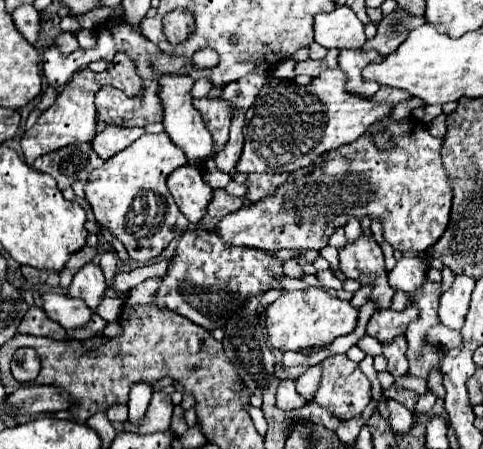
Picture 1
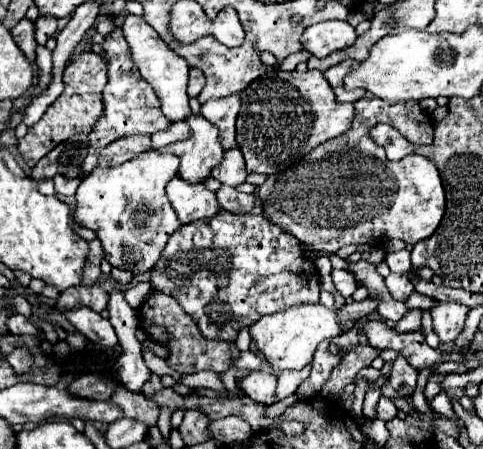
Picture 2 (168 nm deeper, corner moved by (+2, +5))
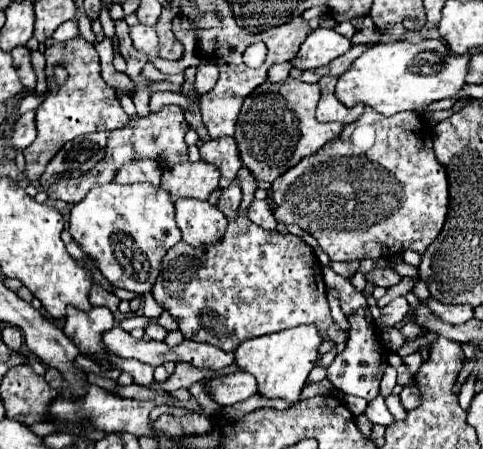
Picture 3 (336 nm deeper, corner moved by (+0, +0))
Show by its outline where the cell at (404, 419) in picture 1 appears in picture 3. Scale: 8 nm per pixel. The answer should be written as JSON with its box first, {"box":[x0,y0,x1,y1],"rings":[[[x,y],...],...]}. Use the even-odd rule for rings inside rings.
{"box":[364,395,394,425],"rings":[[[378,395],[376,399],[372,399],[364,411],[364,415],[374,423],[374,425],[390,425],[390,421],[394,421],[392,413],[388,411],[386,403],[384,403],[384,397]]]}

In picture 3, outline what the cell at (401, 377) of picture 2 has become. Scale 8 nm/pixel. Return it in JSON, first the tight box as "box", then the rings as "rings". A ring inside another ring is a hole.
{"box":[400,385,420,411],"rings":[[[410,385],[410,387],[404,387],[402,393],[400,393],[400,399],[402,399],[402,405],[406,411],[418,407],[420,403],[420,395],[418,395],[418,387],[416,385]]]}

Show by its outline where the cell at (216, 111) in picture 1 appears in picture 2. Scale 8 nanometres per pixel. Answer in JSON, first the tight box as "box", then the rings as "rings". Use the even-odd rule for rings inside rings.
{"box":[160,114,224,182],"rings":[[[190,114],[186,118],[186,124],[192,128],[190,138],[174,142],[160,150],[176,154],[180,158],[180,178],[188,182],[202,182],[210,176],[210,170],[218,166],[220,158],[224,156],[224,148],[220,146],[220,132],[200,114]]]}

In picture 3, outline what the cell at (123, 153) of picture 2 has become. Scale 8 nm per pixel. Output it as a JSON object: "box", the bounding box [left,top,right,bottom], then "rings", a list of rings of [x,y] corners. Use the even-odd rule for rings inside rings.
{"box":[116,159,162,187],"rings":[[[136,159],[128,165],[124,165],[118,175],[116,183],[130,185],[130,183],[150,183],[152,187],[160,187],[160,177],[162,177],[162,167],[158,161],[152,159]]]}

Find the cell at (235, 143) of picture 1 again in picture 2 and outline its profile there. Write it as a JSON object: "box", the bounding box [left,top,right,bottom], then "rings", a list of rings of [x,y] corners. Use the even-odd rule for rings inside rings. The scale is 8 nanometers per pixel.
{"box":[212,146,248,186],"rings":[[[234,146],[232,150],[226,150],[220,166],[216,166],[216,170],[212,170],[212,176],[226,186],[238,186],[246,180],[248,172],[246,172],[244,158],[242,158],[238,146]]]}

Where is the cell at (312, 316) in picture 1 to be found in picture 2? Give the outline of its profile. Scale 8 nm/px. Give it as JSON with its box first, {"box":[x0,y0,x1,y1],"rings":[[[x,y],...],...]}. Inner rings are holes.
{"box":[250,304,342,370],"rings":[[[304,304],[304,306],[290,306],[288,310],[280,310],[280,314],[266,314],[258,322],[250,326],[252,340],[256,342],[258,350],[276,370],[302,370],[312,362],[312,356],[322,340],[332,340],[342,334],[338,310],[330,310],[322,304]]]}

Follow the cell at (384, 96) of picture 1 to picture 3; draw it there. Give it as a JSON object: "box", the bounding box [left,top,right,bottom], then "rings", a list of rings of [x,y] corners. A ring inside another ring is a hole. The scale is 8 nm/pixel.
{"box":[270,107,448,261],"rings":[[[366,107],[362,117],[344,127],[338,139],[332,139],[322,151],[302,159],[302,163],[286,171],[286,175],[280,175],[272,183],[270,199],[274,203],[276,221],[306,229],[330,261],[388,259],[402,255],[406,249],[422,255],[438,237],[448,214],[448,179],[446,169],[442,169],[434,155],[430,127],[420,115],[404,111],[394,117],[384,117],[372,107]]]}

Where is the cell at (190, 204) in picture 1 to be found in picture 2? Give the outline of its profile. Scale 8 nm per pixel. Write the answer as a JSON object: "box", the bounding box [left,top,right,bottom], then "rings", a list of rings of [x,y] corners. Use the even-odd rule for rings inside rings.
{"box":[166,176,218,224],"rings":[[[174,176],[166,186],[166,194],[182,224],[210,218],[218,212],[216,194],[208,190],[204,182],[190,184],[184,182],[180,176]]]}

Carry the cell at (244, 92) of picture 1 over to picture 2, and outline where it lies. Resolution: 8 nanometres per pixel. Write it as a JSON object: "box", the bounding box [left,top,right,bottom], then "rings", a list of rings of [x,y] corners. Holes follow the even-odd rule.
{"box":[202,94,242,150],"rings":[[[230,94],[228,98],[220,98],[220,100],[214,98],[202,104],[202,116],[220,128],[224,150],[236,144],[234,136],[236,136],[236,116],[242,106],[240,98],[242,98],[240,94]]]}

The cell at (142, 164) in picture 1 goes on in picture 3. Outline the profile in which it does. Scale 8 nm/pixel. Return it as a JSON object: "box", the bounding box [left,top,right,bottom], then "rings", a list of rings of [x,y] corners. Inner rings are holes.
{"box":[68,183,180,295],"rings":[[[106,183],[100,187],[94,187],[80,203],[72,207],[72,219],[68,225],[68,231],[72,239],[82,247],[82,251],[96,261],[100,273],[118,289],[128,289],[138,295],[150,293],[158,271],[162,257],[170,247],[174,247],[180,241],[180,229],[174,219],[174,205],[170,203],[170,195],[164,189],[154,189],[152,185],[138,183],[138,185],[118,185],[118,183]]]}

